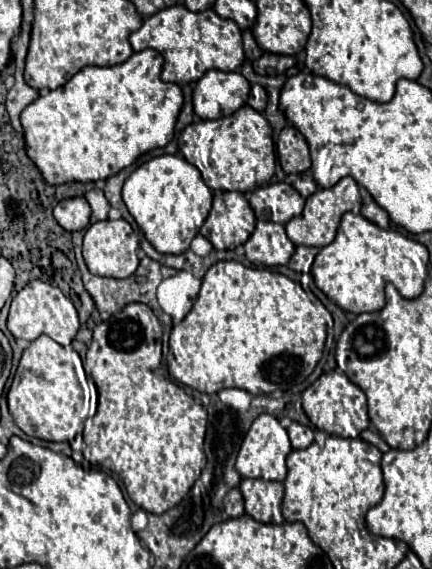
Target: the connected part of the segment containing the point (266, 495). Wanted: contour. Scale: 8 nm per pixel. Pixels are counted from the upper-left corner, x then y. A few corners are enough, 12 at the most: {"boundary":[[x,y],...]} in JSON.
{"boundary":[[243,479],[245,513],[259,523],[283,523],[283,483]]}

